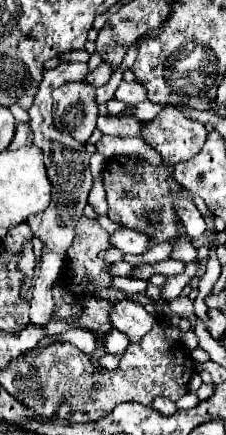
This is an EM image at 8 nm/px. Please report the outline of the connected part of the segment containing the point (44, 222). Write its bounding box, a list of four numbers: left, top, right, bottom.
[27,62,93,326]

